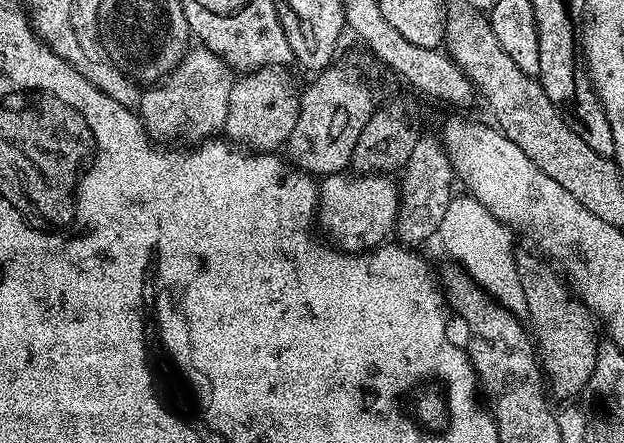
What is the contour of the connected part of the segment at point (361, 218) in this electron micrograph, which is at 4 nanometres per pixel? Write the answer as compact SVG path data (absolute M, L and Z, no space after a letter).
M350 171L328 174L321 178L318 186L316 225L345 253L369 253L391 240L398 224L399 200L400 185L393 176L381 173L355 175Z

